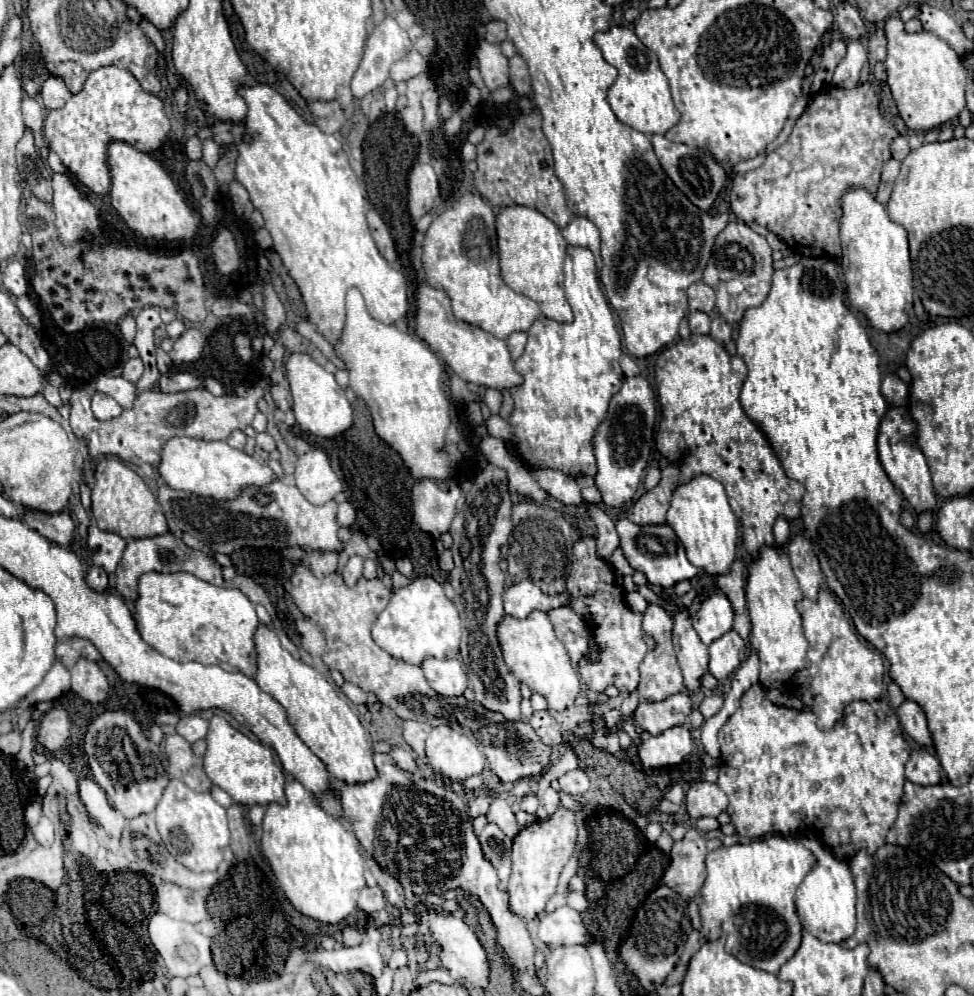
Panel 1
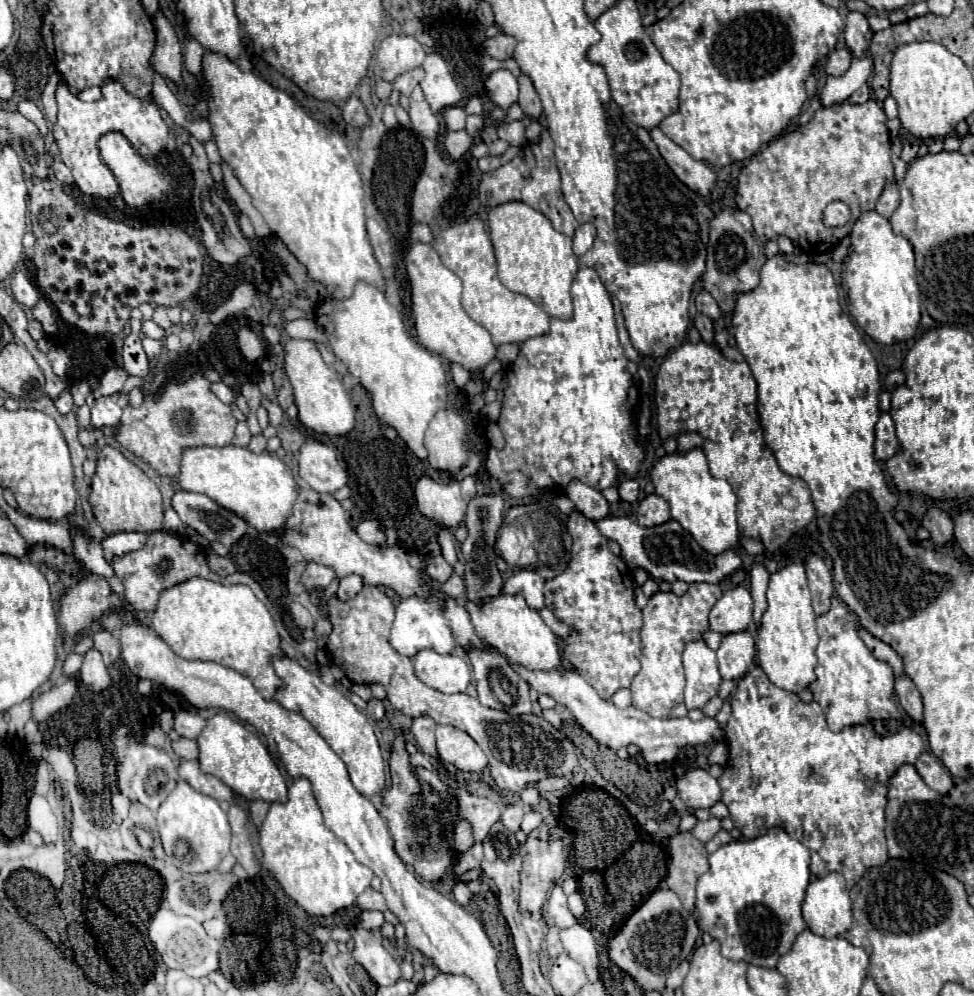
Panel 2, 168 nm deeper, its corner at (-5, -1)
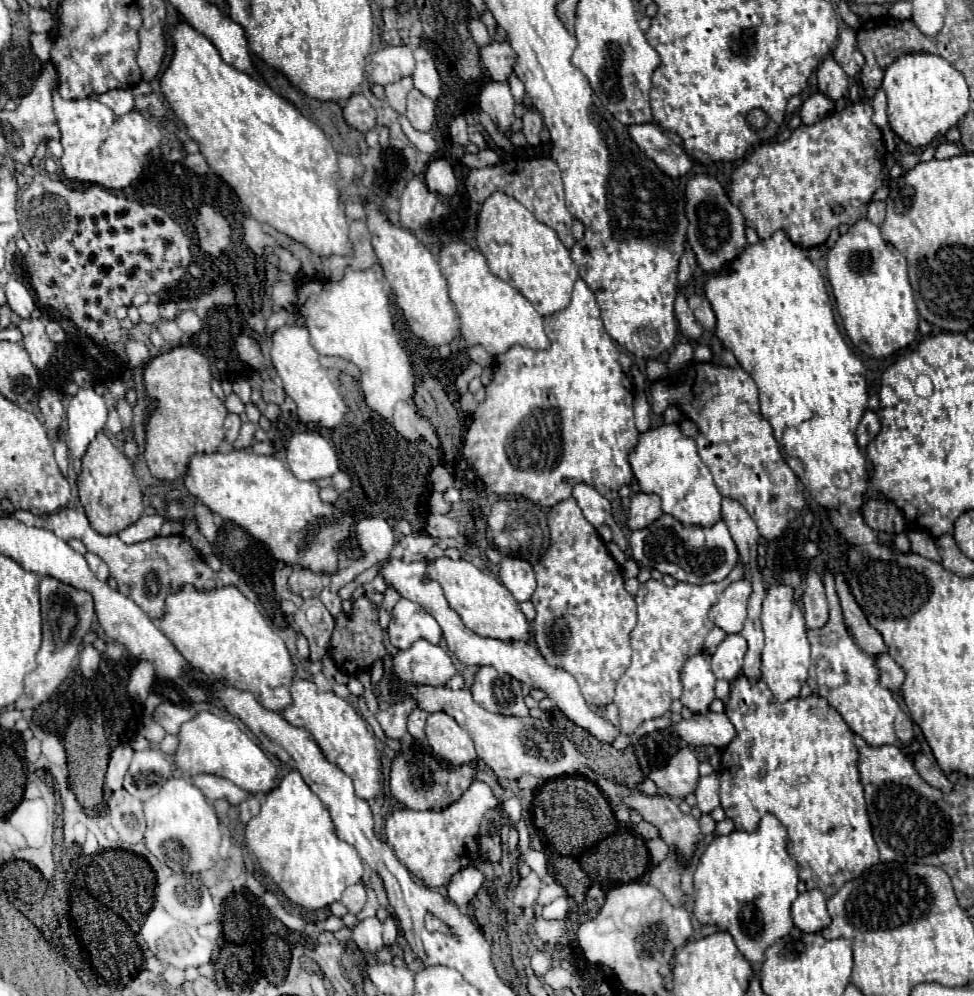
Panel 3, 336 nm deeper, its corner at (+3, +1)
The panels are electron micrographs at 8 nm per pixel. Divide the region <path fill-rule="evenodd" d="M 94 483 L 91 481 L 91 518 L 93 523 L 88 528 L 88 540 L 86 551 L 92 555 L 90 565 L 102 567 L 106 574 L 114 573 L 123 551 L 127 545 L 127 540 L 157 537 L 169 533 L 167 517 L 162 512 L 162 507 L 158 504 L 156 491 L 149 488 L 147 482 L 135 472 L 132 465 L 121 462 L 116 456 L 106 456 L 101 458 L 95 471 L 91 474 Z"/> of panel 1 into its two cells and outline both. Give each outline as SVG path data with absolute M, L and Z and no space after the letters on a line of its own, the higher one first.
M116 456L101 458L91 474L91 518L98 528L122 537L142 539L169 533L167 517L158 504L156 491L135 472L132 465L121 462Z
M95 523L90 524L87 538L86 551L92 555L90 565L102 567L106 574L114 573L127 545L127 539L101 530Z

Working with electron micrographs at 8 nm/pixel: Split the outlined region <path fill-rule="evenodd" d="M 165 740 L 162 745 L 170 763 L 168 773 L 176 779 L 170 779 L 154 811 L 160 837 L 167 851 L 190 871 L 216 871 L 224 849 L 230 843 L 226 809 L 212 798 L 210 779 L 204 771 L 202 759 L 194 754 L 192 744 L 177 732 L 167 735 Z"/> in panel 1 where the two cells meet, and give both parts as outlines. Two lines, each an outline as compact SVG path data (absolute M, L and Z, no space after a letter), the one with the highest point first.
M177 732L167 735L165 740L162 745L170 763L168 773L193 791L209 792L210 779L204 771L202 759L194 754L192 744Z
M170 779L154 815L163 844L175 859L196 873L216 871L230 843L231 830L226 809L214 801L210 792L193 791L182 780Z

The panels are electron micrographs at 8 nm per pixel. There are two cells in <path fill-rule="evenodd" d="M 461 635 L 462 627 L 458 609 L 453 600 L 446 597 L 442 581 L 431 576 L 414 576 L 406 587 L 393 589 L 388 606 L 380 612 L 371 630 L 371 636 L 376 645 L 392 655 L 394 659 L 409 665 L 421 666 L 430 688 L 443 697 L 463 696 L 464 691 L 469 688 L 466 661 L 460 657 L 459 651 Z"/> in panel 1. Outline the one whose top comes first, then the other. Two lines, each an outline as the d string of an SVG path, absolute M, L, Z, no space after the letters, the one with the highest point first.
M414 576L411 583L393 589L388 606L380 612L371 630L373 641L386 653L409 663L422 666L426 658L440 660L460 657L462 627L458 609L448 599L442 581L431 576Z
M461 657L445 660L426 658L421 668L430 688L443 697L463 696L469 688L466 661Z

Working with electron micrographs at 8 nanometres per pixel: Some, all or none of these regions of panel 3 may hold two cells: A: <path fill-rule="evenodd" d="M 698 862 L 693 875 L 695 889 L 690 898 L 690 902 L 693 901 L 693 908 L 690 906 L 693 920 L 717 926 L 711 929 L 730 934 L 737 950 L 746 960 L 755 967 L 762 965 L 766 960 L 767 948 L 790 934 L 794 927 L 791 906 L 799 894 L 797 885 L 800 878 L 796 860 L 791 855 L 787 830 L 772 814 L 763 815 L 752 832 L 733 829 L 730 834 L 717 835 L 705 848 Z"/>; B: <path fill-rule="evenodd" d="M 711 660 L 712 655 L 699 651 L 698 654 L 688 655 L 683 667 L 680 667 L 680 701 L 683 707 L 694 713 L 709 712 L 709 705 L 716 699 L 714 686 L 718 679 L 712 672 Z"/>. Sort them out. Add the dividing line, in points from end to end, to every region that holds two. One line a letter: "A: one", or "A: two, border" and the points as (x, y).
A: one
B: one

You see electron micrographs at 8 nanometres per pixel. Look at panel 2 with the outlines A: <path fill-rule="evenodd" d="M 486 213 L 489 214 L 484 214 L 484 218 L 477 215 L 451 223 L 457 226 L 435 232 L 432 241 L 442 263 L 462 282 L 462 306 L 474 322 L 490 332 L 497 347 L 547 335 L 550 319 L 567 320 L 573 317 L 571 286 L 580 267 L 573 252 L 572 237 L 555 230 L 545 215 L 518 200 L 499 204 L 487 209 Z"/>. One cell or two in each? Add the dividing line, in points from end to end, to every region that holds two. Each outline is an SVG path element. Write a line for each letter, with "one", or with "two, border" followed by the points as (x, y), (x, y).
A: two, border (484, 217), (488, 236), (492, 244), (498, 279), (513, 291), (529, 297), (550, 318)

